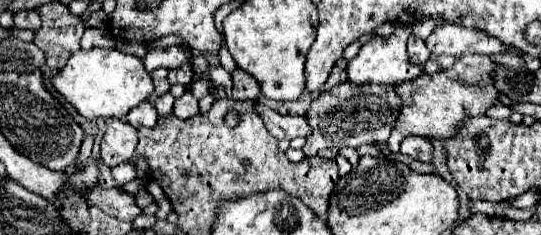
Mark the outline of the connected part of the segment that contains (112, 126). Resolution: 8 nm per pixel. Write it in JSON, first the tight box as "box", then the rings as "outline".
{"box":[100,119,138,167],"outline":[[[108,119],[106,133],[102,135],[100,143],[100,159],[108,167],[116,167],[120,163],[130,161],[138,145],[136,129],[122,119]]]}

